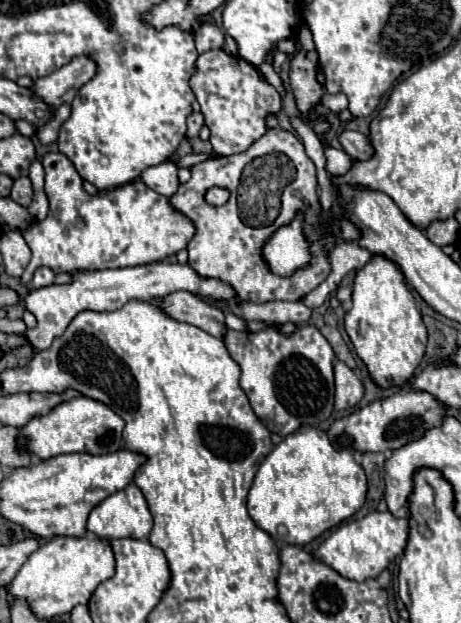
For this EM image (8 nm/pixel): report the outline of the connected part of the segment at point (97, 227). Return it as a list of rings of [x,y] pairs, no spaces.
[[[50,152],[44,156],[42,164],[46,170],[44,190],[50,202],[50,212],[46,220],[32,222],[22,230],[22,236],[32,250],[32,260],[22,274],[24,284],[30,284],[34,270],[40,266],[48,266],[56,274],[62,274],[158,262],[186,248],[194,234],[190,220],[172,210],[168,198],[150,190],[142,180],[124,184],[108,194],[90,196],[82,188],[74,164],[64,154]]]

